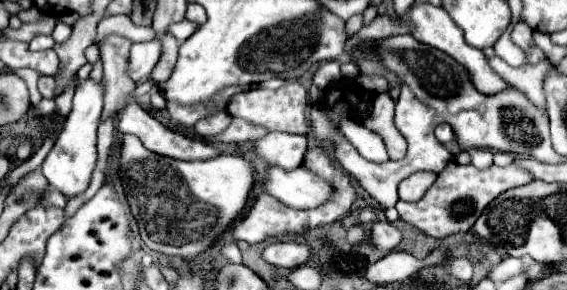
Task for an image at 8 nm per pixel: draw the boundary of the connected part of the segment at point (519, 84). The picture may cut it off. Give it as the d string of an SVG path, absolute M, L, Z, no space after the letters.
M497 55L495 57L489 57L487 59L491 69L503 77L503 81L511 83L513 87L517 87L519 91L525 93L525 97L533 103L533 105L539 105L539 109L545 109L543 105L543 75L547 73L547 69L543 69L543 65L521 65L521 67L511 67L507 65L503 59L499 59Z

